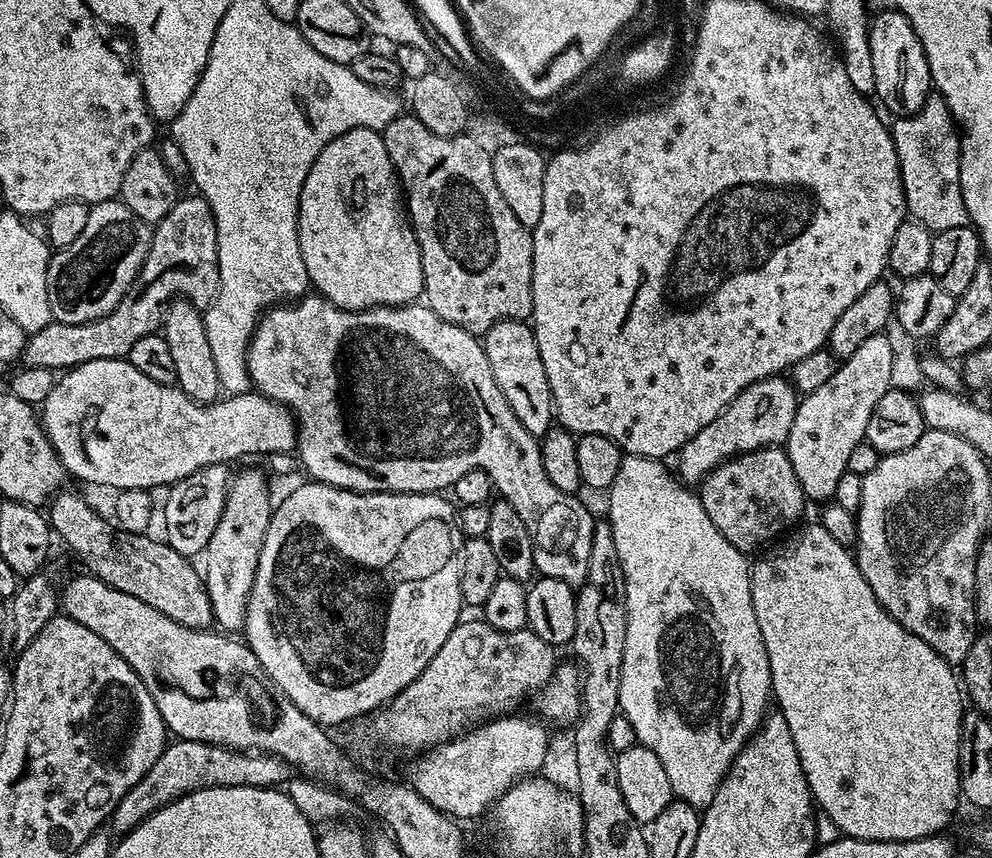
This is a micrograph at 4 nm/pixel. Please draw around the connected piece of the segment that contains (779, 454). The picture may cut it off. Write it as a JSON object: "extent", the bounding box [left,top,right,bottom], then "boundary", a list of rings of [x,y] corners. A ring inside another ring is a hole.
{"extent":[698,446,806,554],"boundary":[[[780,446],[741,452],[725,460],[704,477],[698,495],[706,514],[710,514],[710,522],[722,530],[722,538],[745,554],[755,553],[787,533],[806,505],[798,474],[794,474],[788,453]]]}

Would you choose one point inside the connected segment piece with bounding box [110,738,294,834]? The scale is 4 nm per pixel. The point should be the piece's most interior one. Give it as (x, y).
(184, 766)

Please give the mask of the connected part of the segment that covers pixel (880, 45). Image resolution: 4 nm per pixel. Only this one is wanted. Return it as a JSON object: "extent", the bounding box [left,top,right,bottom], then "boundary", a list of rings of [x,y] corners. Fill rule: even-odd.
{"extent":[868,11,934,118],"boundary":[[[891,11],[880,12],[877,16],[875,13],[871,17],[868,25],[868,45],[870,46],[870,66],[872,67],[872,86],[875,99],[877,101],[880,99],[893,112],[893,117],[899,118],[901,116],[913,116],[915,112],[922,110],[922,106],[928,100],[934,85],[926,58],[926,50],[918,38],[918,34],[914,34],[914,26],[910,26],[910,22],[900,11]]]}

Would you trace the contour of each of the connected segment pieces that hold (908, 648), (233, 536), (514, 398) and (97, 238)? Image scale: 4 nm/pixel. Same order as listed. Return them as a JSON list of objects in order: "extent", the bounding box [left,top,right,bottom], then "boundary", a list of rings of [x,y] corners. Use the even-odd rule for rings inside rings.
[{"extent":[750,522,966,840],"boundary":[[[818,522],[799,528],[789,531],[783,539],[773,543],[767,551],[760,554],[765,556],[757,555],[750,571],[754,618],[758,618],[758,630],[762,630],[766,658],[770,662],[772,696],[775,703],[776,700],[780,703],[777,704],[778,711],[786,718],[786,726],[790,726],[794,746],[798,749],[798,762],[802,762],[802,774],[806,774],[812,799],[821,813],[834,820],[843,835],[859,840],[917,840],[943,833],[944,827],[951,822],[956,807],[962,804],[960,731],[966,711],[966,696],[962,691],[957,669],[942,659],[930,646],[926,646],[926,642],[922,642],[918,634],[910,634],[906,626],[886,614],[878,598],[874,598],[874,590],[870,590],[870,582],[862,578],[862,570],[858,570],[855,555],[845,545],[840,544],[838,538],[832,537]]]},{"extent":[202,468,274,634],"boundary":[[[248,468],[231,477],[225,508],[202,553],[202,575],[212,603],[212,619],[228,634],[239,633],[244,627],[254,574],[258,570],[258,554],[262,554],[262,542],[274,507],[268,496],[268,485],[269,477],[256,468]]]},{"extent":[482,320,554,436],"boundary":[[[523,320],[498,322],[484,333],[482,347],[485,361],[492,371],[492,380],[498,382],[498,390],[506,398],[509,412],[526,426],[526,430],[530,430],[532,436],[546,435],[554,426],[554,409],[546,366],[542,366],[542,354],[538,354],[538,342],[531,327]]]},{"extent":[48,199,152,324],"boundary":[[[119,199],[104,200],[101,204],[91,205],[89,218],[82,234],[70,246],[53,251],[48,261],[48,293],[52,318],[58,324],[85,324],[102,318],[122,302],[130,286],[136,281],[140,268],[146,262],[150,250],[152,228],[142,222]]]}]

